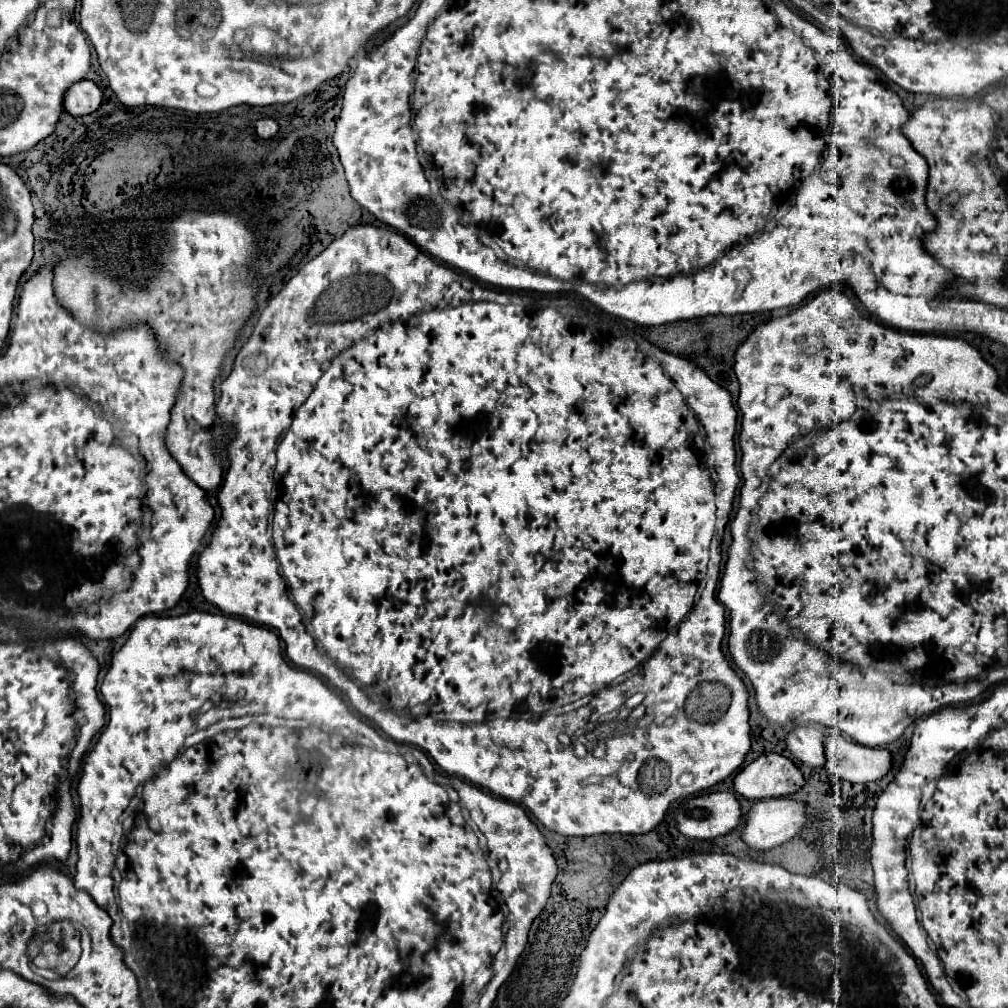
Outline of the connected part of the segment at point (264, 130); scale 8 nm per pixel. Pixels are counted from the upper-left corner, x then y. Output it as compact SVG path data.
M269 117L259 119L255 125L257 125L257 135L259 135L261 139L271 139L271 137L279 131L277 121L275 121L275 119L269 119Z

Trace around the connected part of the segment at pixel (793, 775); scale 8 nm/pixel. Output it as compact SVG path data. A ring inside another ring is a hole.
M767 753L743 767L733 783L735 791L747 799L769 799L797 793L805 785L805 777L791 759Z

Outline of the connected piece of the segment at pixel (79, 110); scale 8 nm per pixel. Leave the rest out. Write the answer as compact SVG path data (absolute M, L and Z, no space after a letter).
M89 79L69 87L65 95L65 111L71 115L89 115L103 103L103 91Z

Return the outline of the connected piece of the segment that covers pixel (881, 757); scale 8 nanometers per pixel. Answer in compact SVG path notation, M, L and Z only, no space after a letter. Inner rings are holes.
M839 733L825 739L825 755L825 769L851 783L879 781L893 767L893 757L887 749L865 747L845 739Z

